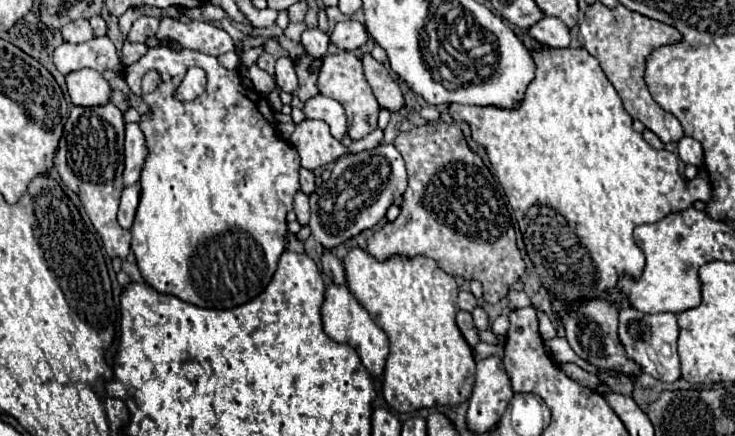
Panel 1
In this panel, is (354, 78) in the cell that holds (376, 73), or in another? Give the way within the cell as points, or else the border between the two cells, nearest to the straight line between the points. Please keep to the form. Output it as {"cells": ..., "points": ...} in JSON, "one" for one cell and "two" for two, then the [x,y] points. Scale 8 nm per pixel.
{"cells":"two","points":[[360,58],[363,63],[363,70],[367,82],[371,85],[373,94],[375,95],[375,98],[377,98],[377,102],[380,104],[380,109]]}

